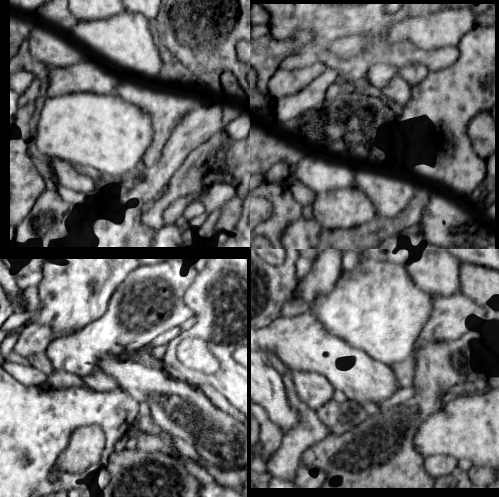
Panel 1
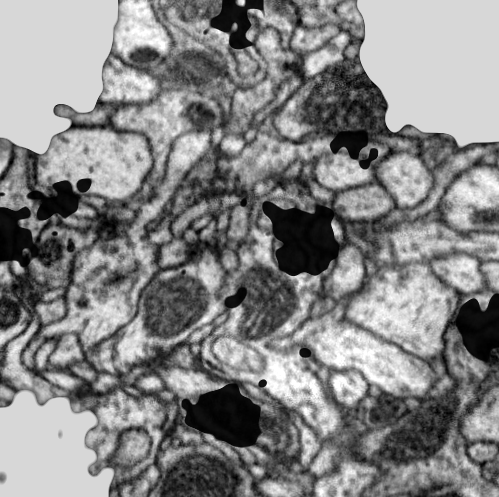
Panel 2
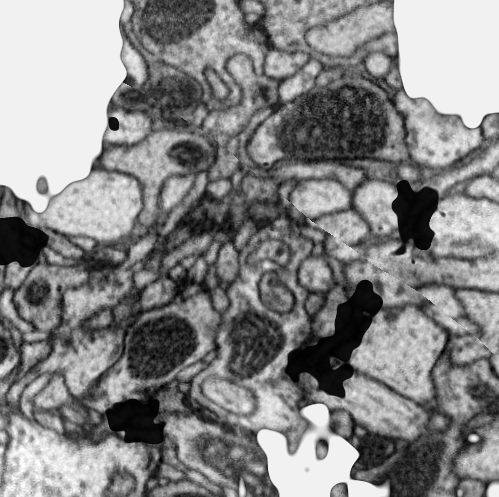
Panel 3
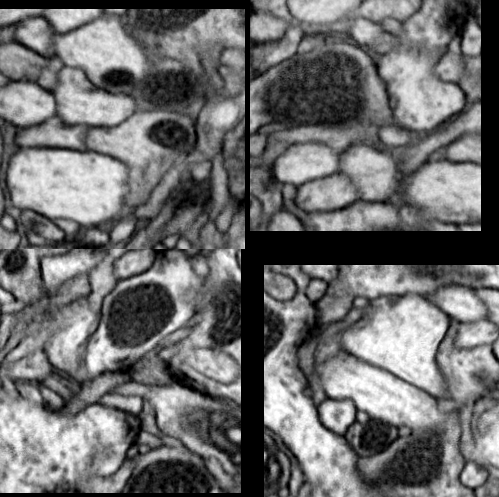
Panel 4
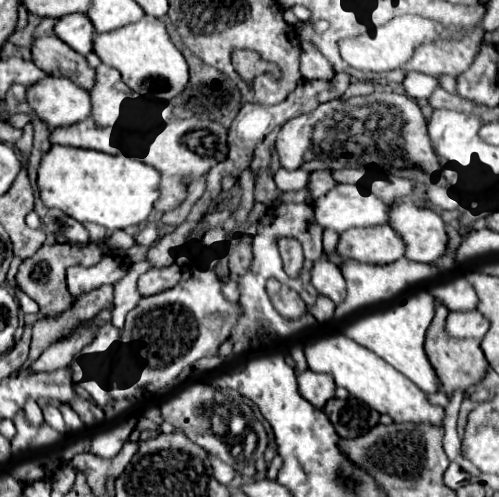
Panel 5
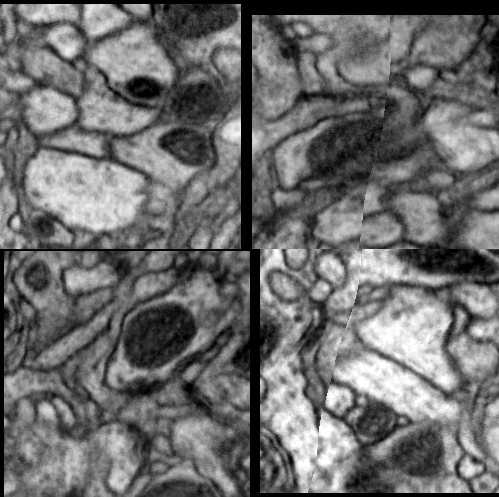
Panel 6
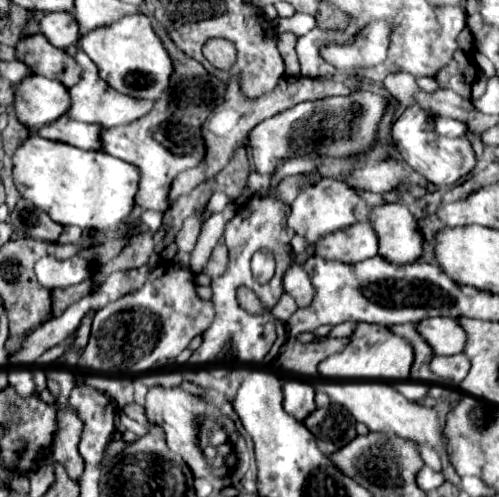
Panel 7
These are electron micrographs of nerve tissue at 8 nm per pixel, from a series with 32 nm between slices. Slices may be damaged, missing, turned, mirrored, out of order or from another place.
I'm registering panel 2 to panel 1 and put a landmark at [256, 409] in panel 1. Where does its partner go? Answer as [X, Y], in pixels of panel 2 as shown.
[294, 415]

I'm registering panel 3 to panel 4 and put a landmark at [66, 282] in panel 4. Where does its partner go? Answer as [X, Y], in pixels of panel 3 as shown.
[88, 313]

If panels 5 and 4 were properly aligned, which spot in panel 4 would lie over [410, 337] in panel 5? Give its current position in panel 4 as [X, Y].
[424, 352]

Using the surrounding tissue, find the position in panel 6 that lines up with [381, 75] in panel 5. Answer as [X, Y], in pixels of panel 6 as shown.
[377, 88]

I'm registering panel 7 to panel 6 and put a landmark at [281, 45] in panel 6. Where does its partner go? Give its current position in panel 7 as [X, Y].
[261, 26]

